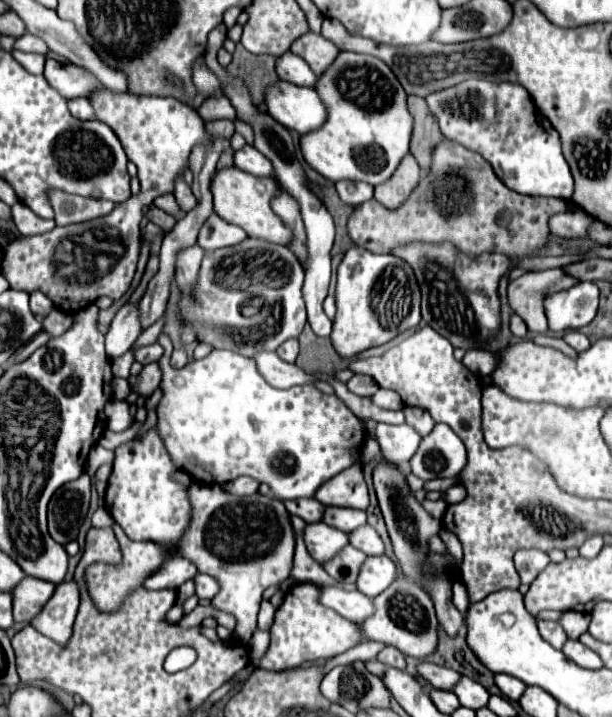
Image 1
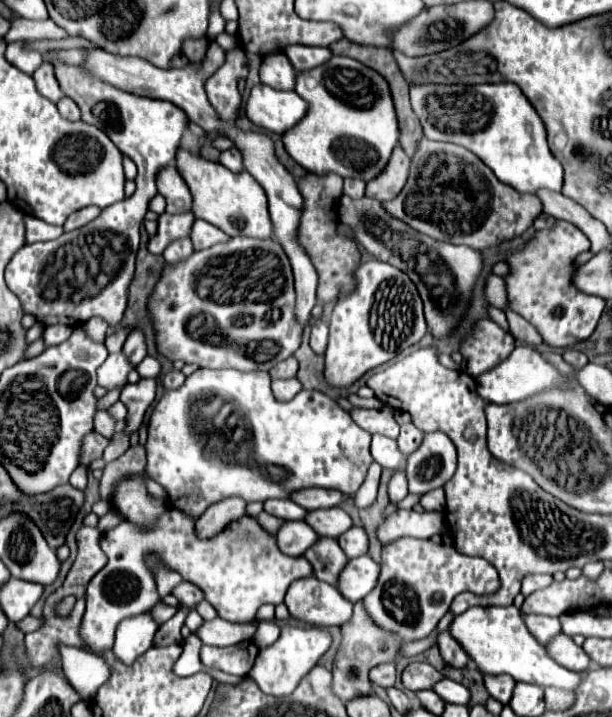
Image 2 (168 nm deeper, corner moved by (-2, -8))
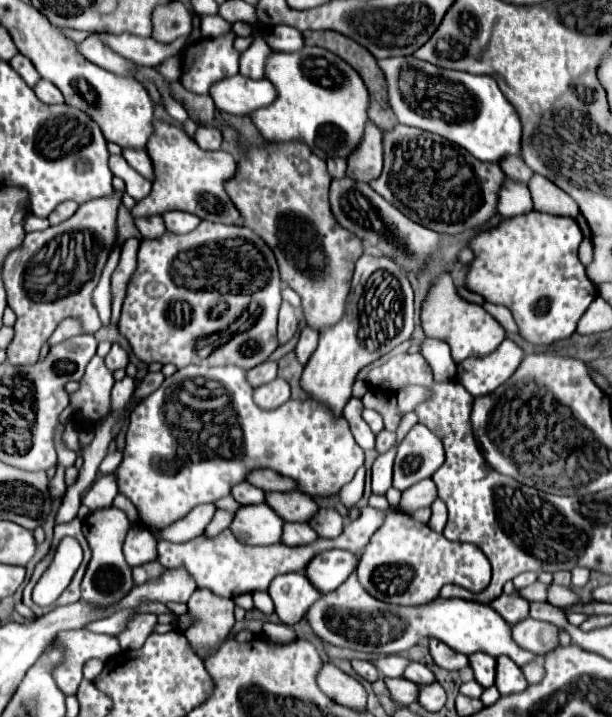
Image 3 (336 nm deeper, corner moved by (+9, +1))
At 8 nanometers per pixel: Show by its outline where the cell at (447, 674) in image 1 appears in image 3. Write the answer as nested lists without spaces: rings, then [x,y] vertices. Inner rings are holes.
[[[382,656],[378,660],[372,660],[372,664],[382,672],[382,676],[402,676],[404,666],[408,666],[410,660],[406,660],[404,656]]]

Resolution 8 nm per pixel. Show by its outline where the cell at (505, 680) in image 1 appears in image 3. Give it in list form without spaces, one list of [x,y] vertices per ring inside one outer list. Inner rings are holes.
[[[484,652],[470,654],[468,658],[470,658],[470,666],[474,670],[476,682],[480,682],[484,688],[492,686],[494,684],[494,658]]]

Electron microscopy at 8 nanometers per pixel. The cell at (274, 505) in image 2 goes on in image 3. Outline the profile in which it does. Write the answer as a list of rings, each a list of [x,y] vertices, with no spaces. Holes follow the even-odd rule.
[[[238,482],[236,486],[232,486],[230,494],[242,506],[244,504],[260,504],[260,502],[264,502],[264,492],[260,488],[256,488],[256,486],[248,484],[248,482]]]

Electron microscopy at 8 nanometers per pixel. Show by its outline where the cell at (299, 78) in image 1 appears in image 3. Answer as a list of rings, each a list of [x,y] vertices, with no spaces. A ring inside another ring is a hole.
[[[256,36],[252,46],[240,54],[240,74],[246,78],[264,78],[264,62],[270,52],[264,38]]]

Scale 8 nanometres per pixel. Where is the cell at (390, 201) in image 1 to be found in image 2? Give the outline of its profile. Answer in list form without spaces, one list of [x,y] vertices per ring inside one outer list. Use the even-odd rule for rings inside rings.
[[[397,147],[395,155],[391,155],[391,163],[387,165],[387,171],[383,171],[383,175],[379,175],[379,179],[373,179],[371,183],[367,183],[365,195],[371,199],[377,199],[381,203],[395,199],[407,183],[409,165],[411,165],[411,159],[405,155],[405,151],[401,147]]]

